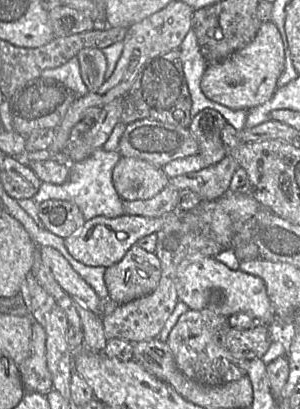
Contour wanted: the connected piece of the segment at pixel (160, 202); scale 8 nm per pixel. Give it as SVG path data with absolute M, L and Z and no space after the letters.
M168 184L158 194L147 200L123 200L124 215L160 217L176 209L179 189Z

